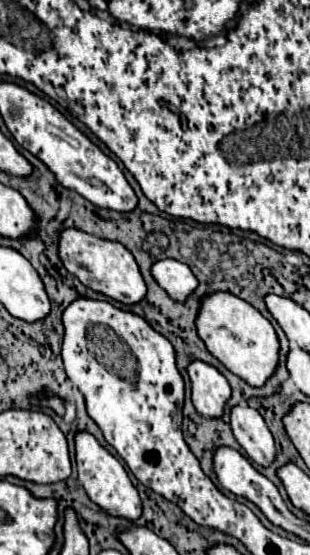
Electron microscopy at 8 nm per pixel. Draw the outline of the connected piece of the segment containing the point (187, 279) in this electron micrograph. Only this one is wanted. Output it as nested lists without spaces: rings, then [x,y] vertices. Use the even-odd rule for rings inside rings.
[[[164,258],[152,264],[150,268],[154,280],[170,294],[170,298],[182,302],[186,296],[198,286],[198,280],[194,278],[188,264],[178,262],[174,258]]]

